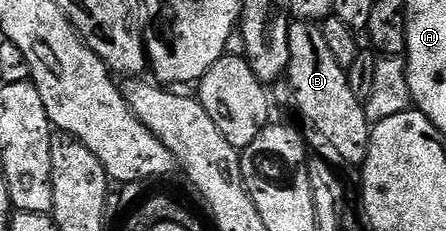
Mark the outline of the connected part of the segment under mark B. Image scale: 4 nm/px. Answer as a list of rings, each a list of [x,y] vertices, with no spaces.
[[[294,20],[288,29],[288,44],[290,56],[286,74],[294,104],[297,103],[302,115],[345,162],[357,163],[356,165],[364,164],[369,148],[371,124],[365,117],[364,106],[350,91],[347,72],[342,62],[332,56],[331,45],[323,38],[323,29],[310,20]]]

